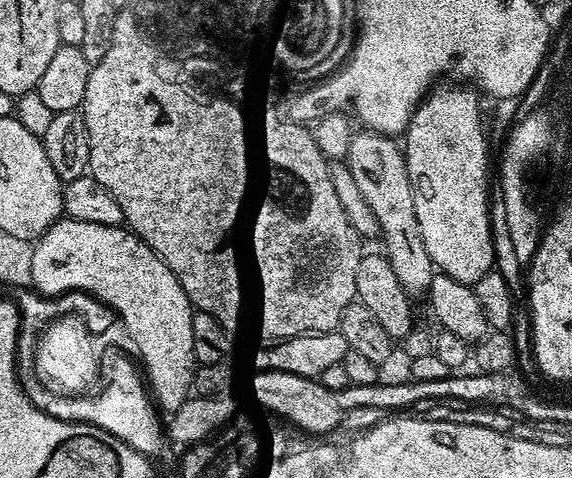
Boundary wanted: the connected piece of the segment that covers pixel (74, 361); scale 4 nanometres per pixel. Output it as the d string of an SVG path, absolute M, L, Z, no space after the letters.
M68 313L52 319L40 334L35 344L33 356L38 370L53 383L61 386L62 391L79 394L87 389L94 381L98 381L103 361L103 346L97 341L95 333L90 332L82 315Z

